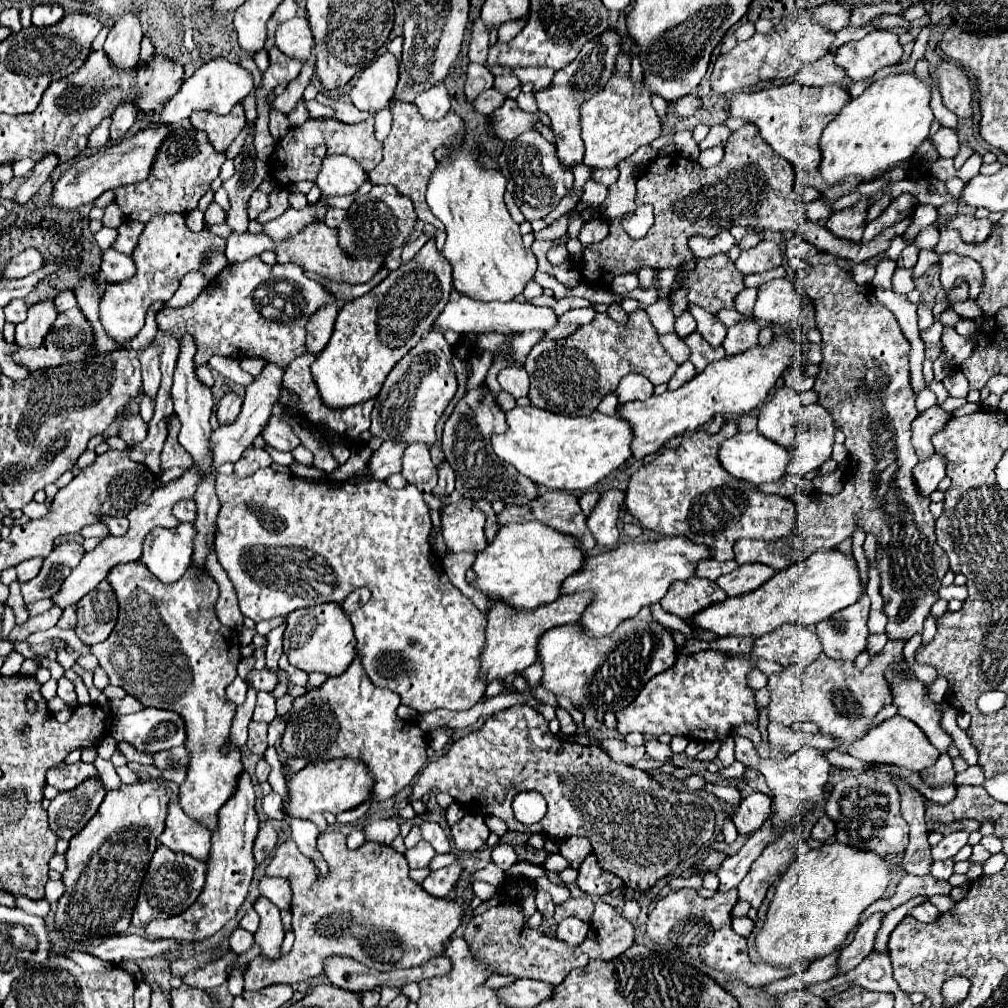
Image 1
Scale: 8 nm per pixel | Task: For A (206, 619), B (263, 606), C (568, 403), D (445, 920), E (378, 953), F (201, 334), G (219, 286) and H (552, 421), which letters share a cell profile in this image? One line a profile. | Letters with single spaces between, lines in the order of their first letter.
A
B
C
D E
F G
H

